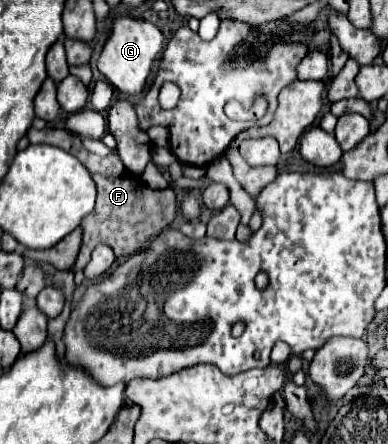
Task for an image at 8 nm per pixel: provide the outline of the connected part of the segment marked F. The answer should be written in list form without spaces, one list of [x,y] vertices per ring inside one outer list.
[[[30,129],[28,131],[28,139],[30,143],[48,143],[48,145],[56,145],[64,151],[68,151],[70,155],[74,155],[76,159],[80,159],[80,163],[84,163],[84,167],[90,171],[96,187],[98,187],[98,199],[96,199],[96,207],[94,211],[82,219],[80,227],[84,229],[84,241],[82,241],[82,249],[80,255],[76,259],[76,267],[84,269],[90,253],[96,245],[106,243],[114,249],[116,257],[128,257],[134,255],[138,251],[144,249],[144,245],[150,241],[150,237],[160,235],[176,217],[176,209],[178,209],[178,201],[172,189],[150,189],[140,177],[126,173],[120,157],[116,153],[108,155],[108,157],[100,157],[94,153],[88,153],[82,143],[80,137],[72,131],[66,129]]]

